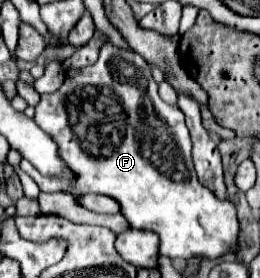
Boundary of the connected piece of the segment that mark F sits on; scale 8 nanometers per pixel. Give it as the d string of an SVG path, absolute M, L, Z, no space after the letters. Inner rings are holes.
M106 43L94 65L66 71L64 83L58 91L40 95L34 121L42 131L52 135L58 145L60 159L74 173L74 179L70 183L62 183L62 179L58 177L41 176L32 165L20 165L38 183L41 192L64 192L70 195L100 193L116 199L120 203L120 213L128 217L128 223L132 227L158 233L160 255L166 255L170 259L216 259L236 249L236 239L240 231L236 207L228 199L216 199L210 189L198 183L196 171L192 167L192 141L188 135L188 127L184 125L184 113L178 107L168 105L160 99L158 85L152 79L150 67L138 53L128 53ZM94 103L98 103L98 119L94 119ZM94 123L98 131L90 131L90 125Z

